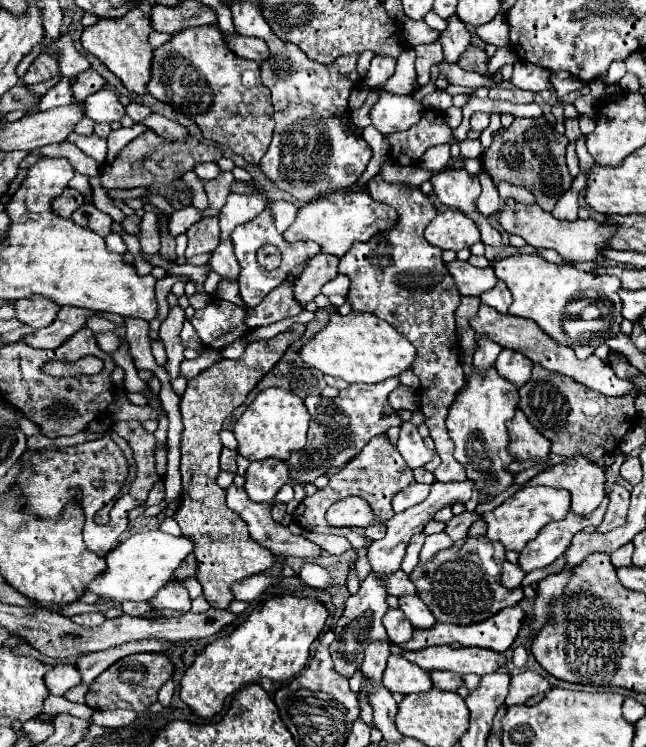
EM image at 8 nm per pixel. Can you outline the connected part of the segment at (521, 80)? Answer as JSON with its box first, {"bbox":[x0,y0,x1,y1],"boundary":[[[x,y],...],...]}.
{"bbox":[510,60,550,92],"boundary":[[[518,60],[514,64],[510,82],[520,90],[542,92],[542,90],[548,90],[548,86],[550,86],[550,74],[548,74],[548,70],[538,68],[536,64],[526,64],[524,60]]]}

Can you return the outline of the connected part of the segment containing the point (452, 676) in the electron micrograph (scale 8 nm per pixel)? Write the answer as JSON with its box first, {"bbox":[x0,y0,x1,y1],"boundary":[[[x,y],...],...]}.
{"bbox":[430,670,462,692],"boundary":[[[446,670],[430,672],[430,678],[432,678],[434,688],[438,688],[438,690],[454,690],[456,692],[458,686],[462,686],[462,678],[456,672],[446,672]]]}

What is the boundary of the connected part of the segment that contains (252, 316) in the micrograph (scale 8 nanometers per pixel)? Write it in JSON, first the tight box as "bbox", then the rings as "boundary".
{"bbox":[246,264,306,328],"boundary":[[[300,264],[298,268],[294,268],[290,272],[290,276],[278,288],[274,288],[274,292],[270,292],[256,308],[246,310],[246,326],[248,328],[268,326],[272,322],[278,322],[282,318],[296,316],[302,312],[302,306],[294,300],[294,294],[292,294],[292,278],[298,276],[298,272],[304,266],[306,264]]]}

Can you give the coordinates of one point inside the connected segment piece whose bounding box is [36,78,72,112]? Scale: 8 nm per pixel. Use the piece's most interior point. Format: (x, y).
(60, 94)

